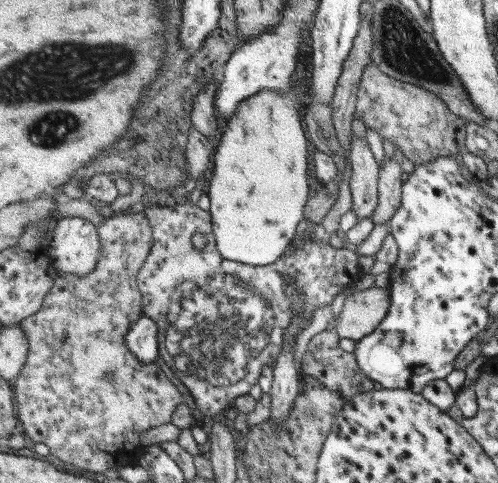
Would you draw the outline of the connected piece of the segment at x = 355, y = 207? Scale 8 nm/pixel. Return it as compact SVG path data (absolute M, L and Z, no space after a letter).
M353 133L350 151L352 167L349 186L352 196L351 210L357 219L371 218L379 205L378 184L380 164L367 138Z

